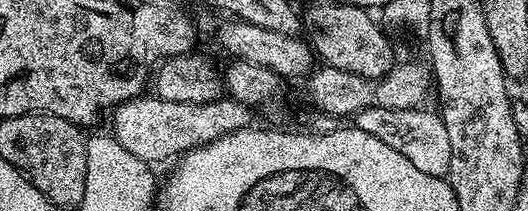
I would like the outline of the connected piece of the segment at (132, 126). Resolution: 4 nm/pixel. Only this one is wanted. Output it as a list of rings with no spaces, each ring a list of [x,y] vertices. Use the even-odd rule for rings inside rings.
[[[139,96],[114,107],[112,136],[128,152],[151,164],[177,159],[197,146],[208,144],[225,134],[247,129],[251,125],[251,107],[235,98],[223,96],[204,104],[180,104],[157,96]]]

